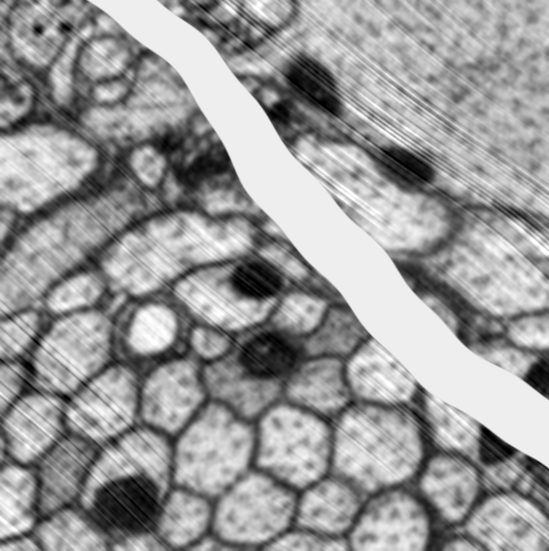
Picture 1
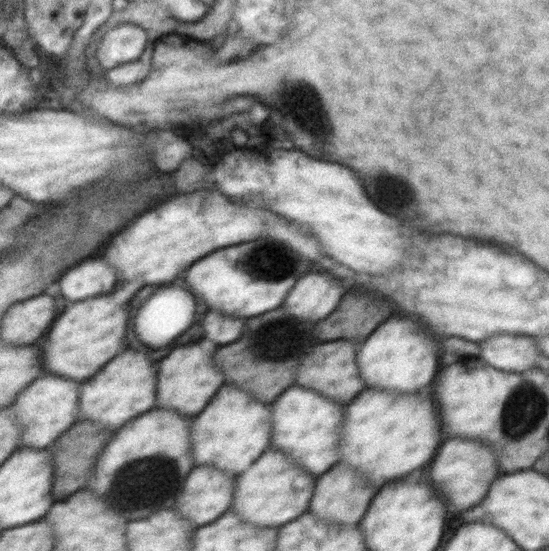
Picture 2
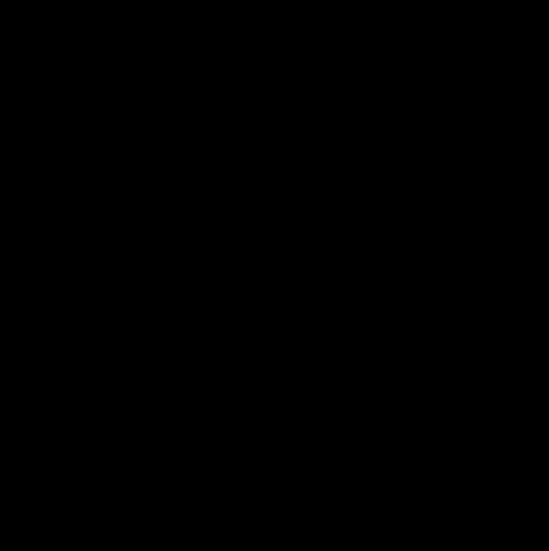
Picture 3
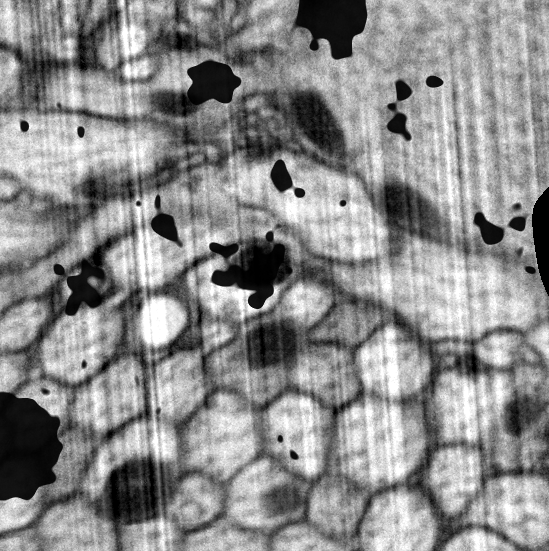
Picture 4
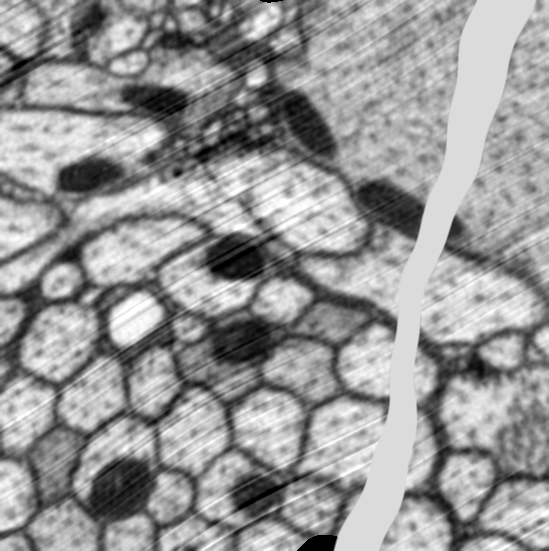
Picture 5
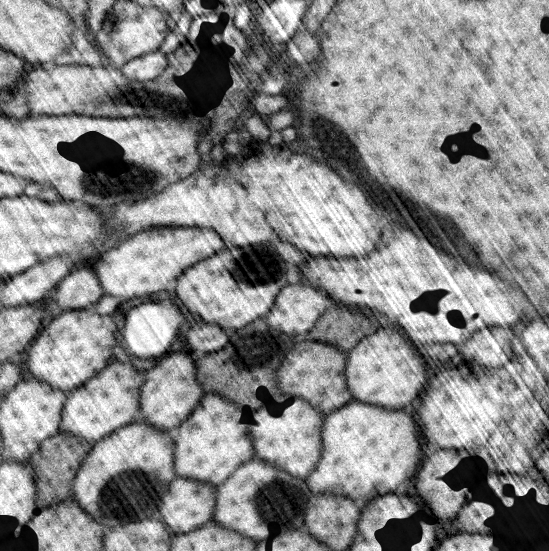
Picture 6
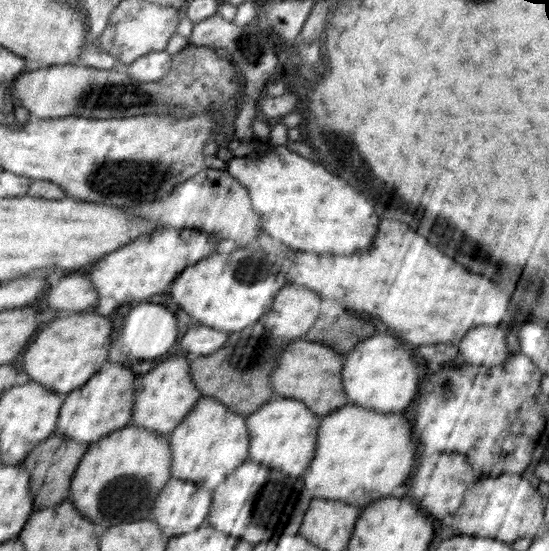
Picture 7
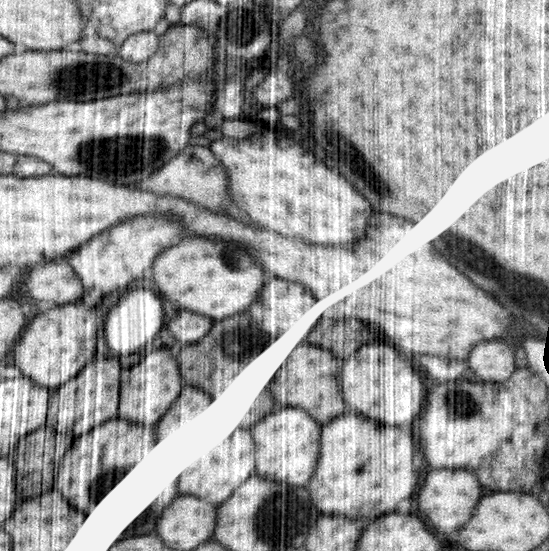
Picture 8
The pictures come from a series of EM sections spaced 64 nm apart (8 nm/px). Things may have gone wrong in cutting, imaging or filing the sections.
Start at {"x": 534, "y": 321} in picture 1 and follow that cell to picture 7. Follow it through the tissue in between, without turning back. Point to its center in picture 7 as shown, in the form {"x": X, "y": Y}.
{"x": 486, "y": 346}

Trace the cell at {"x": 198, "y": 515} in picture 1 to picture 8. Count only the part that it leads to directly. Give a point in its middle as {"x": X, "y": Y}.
{"x": 189, "y": 522}

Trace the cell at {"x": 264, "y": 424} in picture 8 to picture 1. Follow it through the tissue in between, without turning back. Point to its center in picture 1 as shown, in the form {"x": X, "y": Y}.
{"x": 293, "y": 443}

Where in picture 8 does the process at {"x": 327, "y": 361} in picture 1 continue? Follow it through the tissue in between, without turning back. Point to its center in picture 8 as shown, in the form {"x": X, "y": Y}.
{"x": 305, "y": 376}

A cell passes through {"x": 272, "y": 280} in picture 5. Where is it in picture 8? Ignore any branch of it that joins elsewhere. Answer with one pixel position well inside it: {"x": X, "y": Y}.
{"x": 283, "y": 308}

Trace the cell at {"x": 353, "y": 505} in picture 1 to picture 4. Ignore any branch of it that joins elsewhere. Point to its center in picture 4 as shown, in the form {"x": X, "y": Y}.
{"x": 334, "y": 504}

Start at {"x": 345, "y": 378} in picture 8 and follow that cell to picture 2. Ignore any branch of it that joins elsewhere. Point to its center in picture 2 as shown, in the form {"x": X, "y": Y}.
{"x": 400, "y": 356}

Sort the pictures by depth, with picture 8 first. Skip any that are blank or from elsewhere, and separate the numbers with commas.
8, 7, 6, 5, 4, 2, 1

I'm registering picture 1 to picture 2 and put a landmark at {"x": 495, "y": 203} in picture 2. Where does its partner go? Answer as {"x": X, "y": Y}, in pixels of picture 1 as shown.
{"x": 520, "y": 178}

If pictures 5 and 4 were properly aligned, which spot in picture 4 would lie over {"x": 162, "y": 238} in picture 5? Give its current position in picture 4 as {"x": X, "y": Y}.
{"x": 186, "y": 245}

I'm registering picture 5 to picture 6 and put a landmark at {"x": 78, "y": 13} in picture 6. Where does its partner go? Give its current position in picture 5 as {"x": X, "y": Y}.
{"x": 67, "y": 10}

